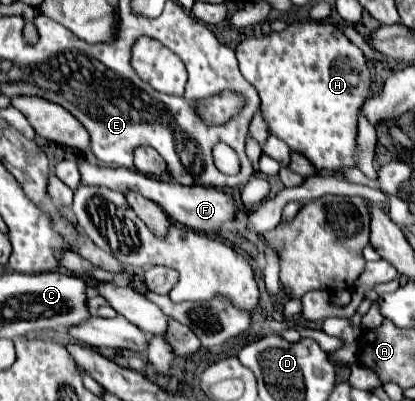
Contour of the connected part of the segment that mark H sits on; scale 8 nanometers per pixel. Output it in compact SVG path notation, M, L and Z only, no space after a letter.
M296 23L280 33L244 39L236 47L236 59L244 79L250 81L260 93L260 111L270 135L282 139L292 151L304 155L316 171L356 167L354 155L358 153L358 111L368 97L370 73L364 63L364 53L352 45L341 30L330 23Z

